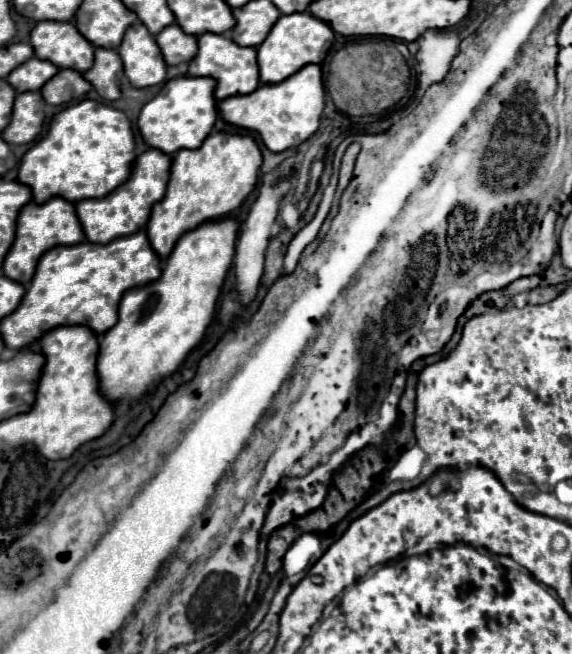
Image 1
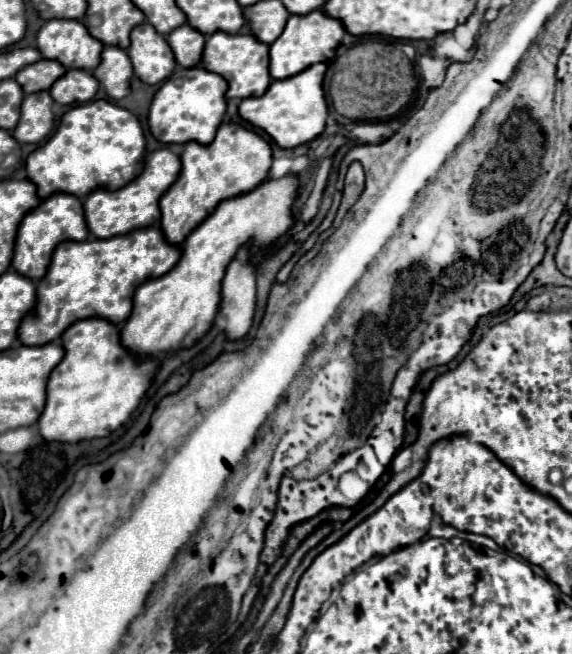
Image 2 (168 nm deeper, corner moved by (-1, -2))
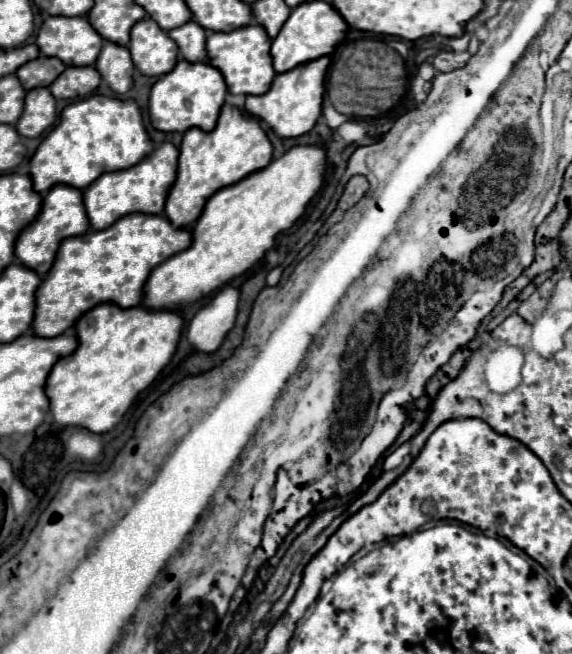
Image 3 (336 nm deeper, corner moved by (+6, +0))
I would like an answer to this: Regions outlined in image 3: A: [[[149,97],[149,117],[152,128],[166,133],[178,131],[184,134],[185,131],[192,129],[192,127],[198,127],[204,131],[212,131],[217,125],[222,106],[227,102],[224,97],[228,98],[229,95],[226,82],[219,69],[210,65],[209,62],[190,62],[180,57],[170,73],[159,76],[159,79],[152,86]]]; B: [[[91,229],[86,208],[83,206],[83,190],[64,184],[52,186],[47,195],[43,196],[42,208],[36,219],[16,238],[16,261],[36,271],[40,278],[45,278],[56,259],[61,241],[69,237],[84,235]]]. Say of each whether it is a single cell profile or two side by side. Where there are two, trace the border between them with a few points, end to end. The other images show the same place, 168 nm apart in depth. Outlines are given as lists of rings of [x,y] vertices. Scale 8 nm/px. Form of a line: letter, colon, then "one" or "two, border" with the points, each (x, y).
A: one
B: one

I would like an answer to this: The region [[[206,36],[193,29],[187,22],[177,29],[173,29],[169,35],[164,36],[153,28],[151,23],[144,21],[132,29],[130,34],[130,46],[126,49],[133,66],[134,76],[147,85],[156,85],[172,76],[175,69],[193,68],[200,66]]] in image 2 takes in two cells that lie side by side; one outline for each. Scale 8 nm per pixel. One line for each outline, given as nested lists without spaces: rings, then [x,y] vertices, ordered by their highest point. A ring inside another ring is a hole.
[[[144,21],[132,29],[130,46],[126,49],[134,76],[147,85],[156,85],[172,76],[177,64],[166,36],[157,33]]]
[[[187,22],[173,29],[166,36],[166,40],[173,51],[177,67],[193,68],[201,65],[206,36],[193,29]]]

